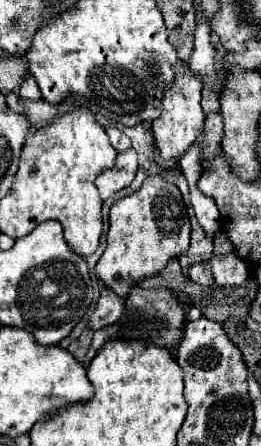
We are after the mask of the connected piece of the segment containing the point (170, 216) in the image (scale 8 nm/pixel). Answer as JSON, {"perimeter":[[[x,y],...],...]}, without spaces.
{"perimeter":[[[151,175],[133,195],[119,199],[109,213],[107,247],[95,265],[95,275],[113,293],[127,297],[129,289],[139,281],[159,275],[169,259],[183,255],[189,249],[191,225],[179,189],[161,175]]]}

